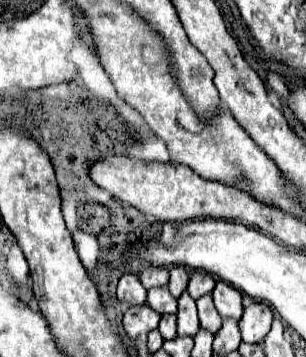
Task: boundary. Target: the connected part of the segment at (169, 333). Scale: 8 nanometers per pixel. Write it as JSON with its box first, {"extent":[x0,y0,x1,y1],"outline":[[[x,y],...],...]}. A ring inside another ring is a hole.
{"extent":[158,316,176,340],"outline":[[[162,316],[158,332],[164,340],[172,340],[176,336],[176,316]]]}

